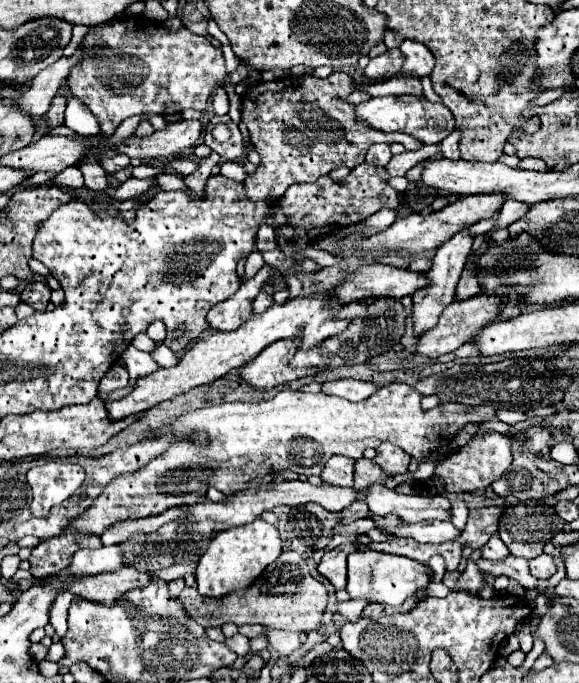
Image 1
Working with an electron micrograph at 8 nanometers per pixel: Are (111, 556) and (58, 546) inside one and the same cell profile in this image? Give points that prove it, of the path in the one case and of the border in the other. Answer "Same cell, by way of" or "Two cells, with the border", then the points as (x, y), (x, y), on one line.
Two cells, with the border (61, 573), (63, 569), (66, 569), (71, 564), (73, 555), (78, 550), (81, 550), (82, 548), (99, 548), (102, 547), (102, 545)

